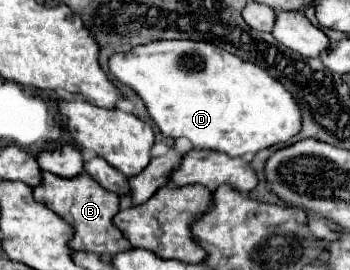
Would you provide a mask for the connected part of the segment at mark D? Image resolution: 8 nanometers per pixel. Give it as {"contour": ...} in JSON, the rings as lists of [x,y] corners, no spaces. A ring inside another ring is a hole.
{"contour":[[[155,40],[135,46],[129,52],[113,54],[109,58],[109,72],[143,100],[147,114],[159,126],[163,136],[185,136],[191,140],[193,148],[215,150],[229,156],[255,154],[263,148],[287,142],[301,126],[299,106],[283,84],[275,82],[263,68],[229,54],[211,42]]]}

